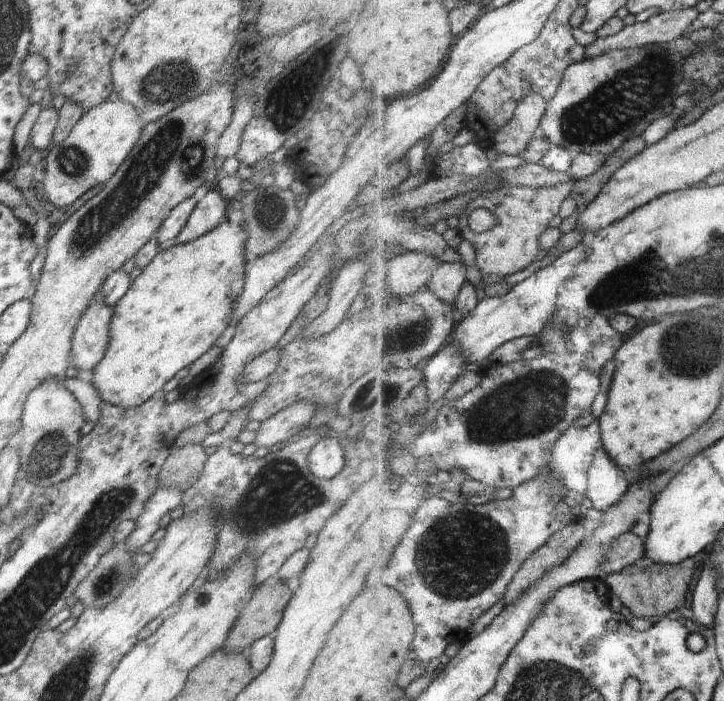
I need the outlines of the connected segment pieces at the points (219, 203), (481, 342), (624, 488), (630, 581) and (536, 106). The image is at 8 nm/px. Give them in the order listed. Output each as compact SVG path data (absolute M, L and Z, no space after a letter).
M211 188L206 196L197 202L184 228L178 234L178 244L192 242L208 231L214 230L226 214L227 201L218 190Z
M584 242L563 253L551 265L540 269L525 281L514 285L512 292L501 297L488 297L476 310L465 317L454 333L453 341L460 344L467 363L482 363L507 342L524 336L541 335L559 309L560 292L572 276L576 264L586 256Z
M605 448L598 452L588 479L588 496L594 507L603 513L618 508L620 502L628 496L632 486L624 475L622 467L610 458Z
M642 563L632 565L628 570L623 569L620 574L611 574L608 581L614 590L614 594L618 595L622 603L627 606L634 616L638 618L646 618L654 620L654 624L660 622L661 617L673 612L676 614L679 608L686 606L686 596L688 596L688 588L694 576L694 566L686 568L686 564L679 565L649 564Z
M530 94L520 102L516 116L495 136L493 149L499 154L522 155L538 136L549 109L546 98Z

